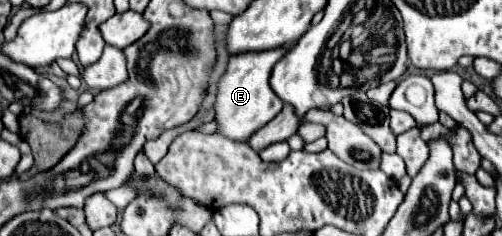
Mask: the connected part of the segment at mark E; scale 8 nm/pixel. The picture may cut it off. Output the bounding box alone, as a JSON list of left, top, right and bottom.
[215,49,283,141]

